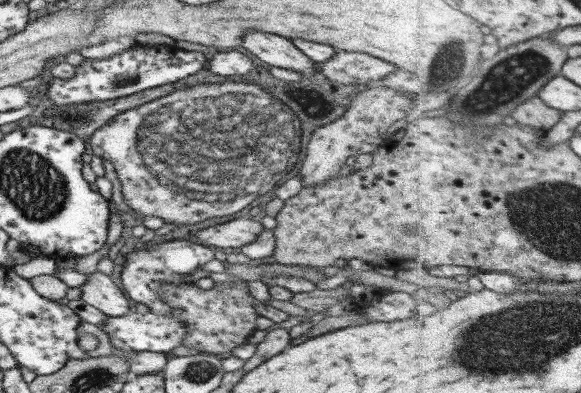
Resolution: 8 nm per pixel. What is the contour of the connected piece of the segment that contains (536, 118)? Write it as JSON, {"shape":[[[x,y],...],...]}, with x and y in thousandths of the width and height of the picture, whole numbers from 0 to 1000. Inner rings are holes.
{"shape":[[[933,247],[907,254],[888,280],[885,300],[898,318],[945,333],[971,300],[972,285],[947,270]]]}

